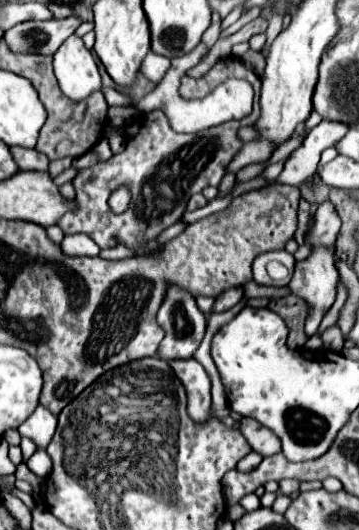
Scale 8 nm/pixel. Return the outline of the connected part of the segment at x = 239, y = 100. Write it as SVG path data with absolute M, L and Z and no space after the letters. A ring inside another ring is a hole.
M199 43L191 53L185 53L185 57L175 57L179 59L177 65L183 65L183 69L177 69L175 73L175 59L171 59L171 69L167 71L167 75L161 79L161 83L145 97L137 103L137 109L142 113L149 113L154 110L162 110L167 117L169 117L169 123L171 127L177 131L177 133L199 133L203 129L209 129L209 127L215 127L215 125L221 125L225 121L231 121L231 119L241 119L241 117L247 117L251 113L251 107L253 107L253 87L249 81L245 79L227 79L223 83L219 83L211 93L207 93L205 97L201 99L183 99L179 97L177 93L177 85L179 85L179 79L183 77L183 73L189 69L189 67L195 67L201 57L209 51L209 47L205 43Z

